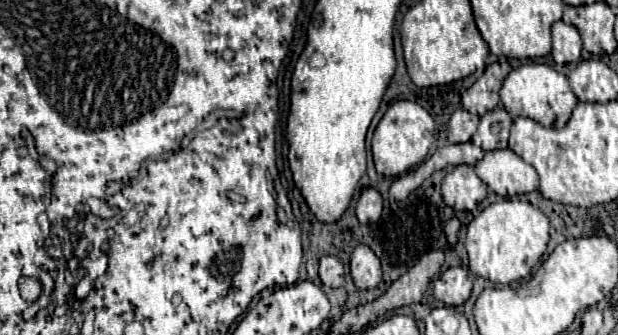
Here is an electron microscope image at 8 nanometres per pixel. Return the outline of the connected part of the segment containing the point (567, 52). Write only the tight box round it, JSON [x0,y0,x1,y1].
[551,20,581,64]

